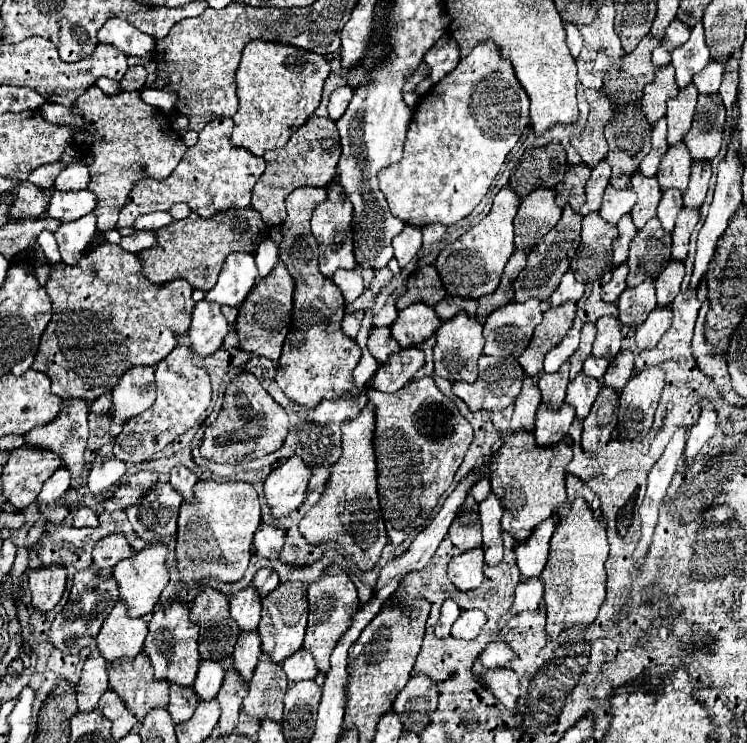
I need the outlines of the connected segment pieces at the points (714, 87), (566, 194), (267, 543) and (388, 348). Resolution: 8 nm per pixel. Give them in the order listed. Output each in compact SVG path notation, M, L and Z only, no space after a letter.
M711 59L703 71L699 71L693 77L693 83L697 85L699 93L717 93L723 77L723 63Z
M585 163L571 165L565 173L565 179L555 187L557 193L557 205L571 205L573 211L579 211L579 207L585 203L585 183L591 175L591 167Z
M261 523L257 533L255 533L253 545L255 545L255 553L259 557L277 559L281 549L283 549L283 531L279 527L275 527L275 525Z
M373 327L373 331L369 333L369 341L367 347L371 351L371 355L383 363L391 353L397 353L401 347L397 345L397 341L393 341L389 327Z

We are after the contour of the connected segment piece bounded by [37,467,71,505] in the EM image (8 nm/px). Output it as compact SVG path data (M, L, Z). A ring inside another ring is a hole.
M63 467L63 469L57 469L57 473L53 473L53 477L47 479L47 483L43 485L39 497L37 497L37 505L45 503L53 503L55 499L59 499L71 485L71 473Z

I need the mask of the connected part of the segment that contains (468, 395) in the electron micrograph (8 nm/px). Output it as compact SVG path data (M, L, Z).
M481 355L479 357L479 377L477 377L477 381L475 383L455 381L453 383L453 393L459 399L463 399L471 411L479 411L479 409L503 411L509 405L513 405L513 401L517 399L517 395L521 391L523 377L525 377L523 367L517 363L515 357L489 357L489 355Z

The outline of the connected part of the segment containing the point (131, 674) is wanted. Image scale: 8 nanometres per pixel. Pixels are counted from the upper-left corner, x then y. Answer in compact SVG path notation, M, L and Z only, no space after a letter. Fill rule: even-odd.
M145 651L133 659L121 659L109 667L109 685L123 697L131 713L141 721L149 709L167 707L169 681L153 677L153 665Z

